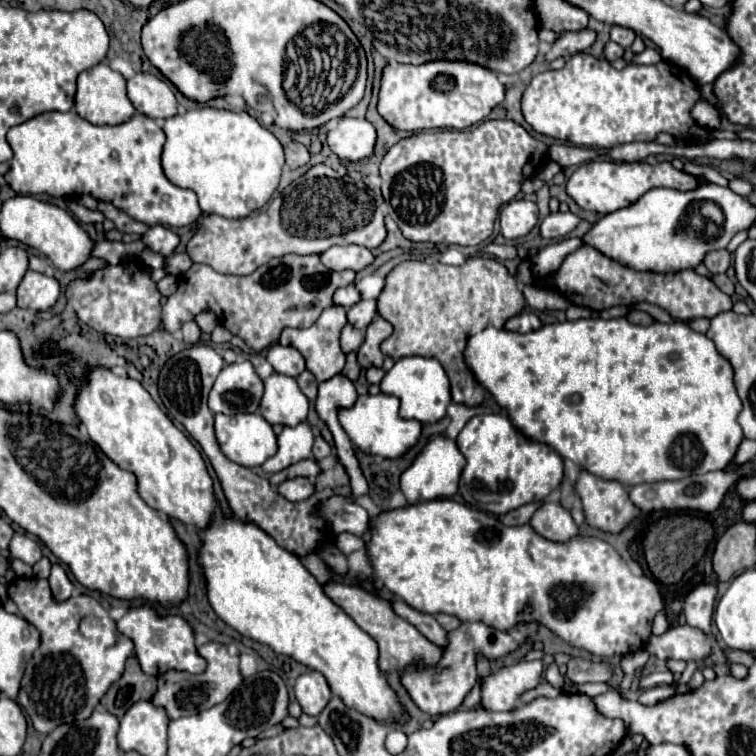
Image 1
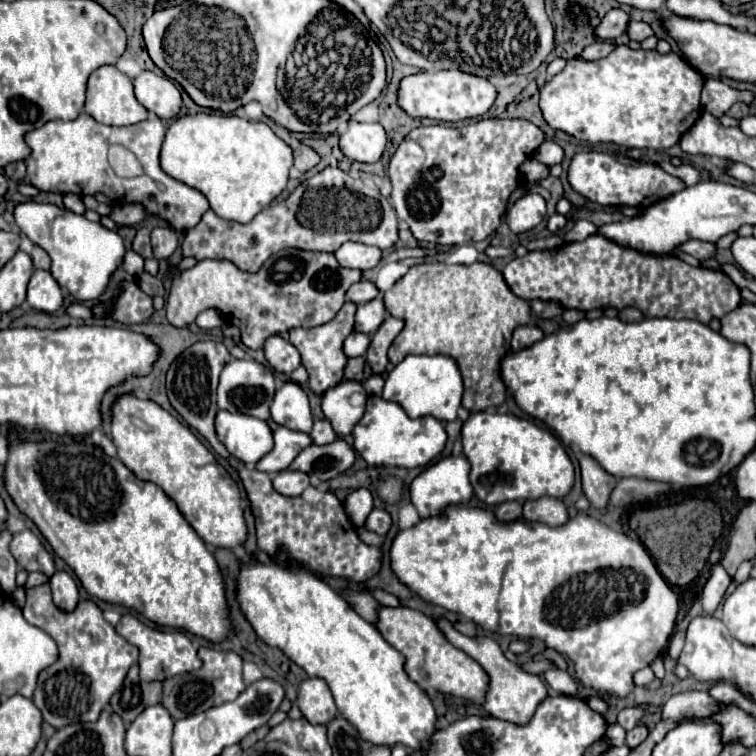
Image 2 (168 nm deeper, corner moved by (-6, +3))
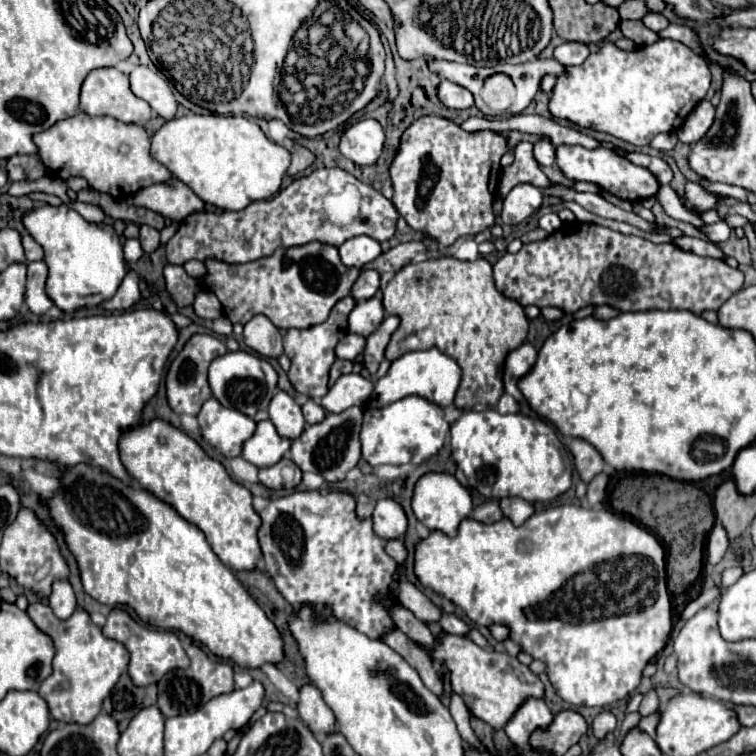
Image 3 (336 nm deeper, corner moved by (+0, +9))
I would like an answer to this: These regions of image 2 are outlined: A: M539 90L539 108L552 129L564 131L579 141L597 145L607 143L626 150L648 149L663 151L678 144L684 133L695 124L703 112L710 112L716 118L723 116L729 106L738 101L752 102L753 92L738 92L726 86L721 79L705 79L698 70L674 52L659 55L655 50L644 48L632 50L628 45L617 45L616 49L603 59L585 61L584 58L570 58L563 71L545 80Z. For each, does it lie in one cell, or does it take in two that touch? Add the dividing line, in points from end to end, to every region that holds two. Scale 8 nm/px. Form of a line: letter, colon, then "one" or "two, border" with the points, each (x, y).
A: two, border (706, 79), (700, 92), (700, 106), (704, 110)

